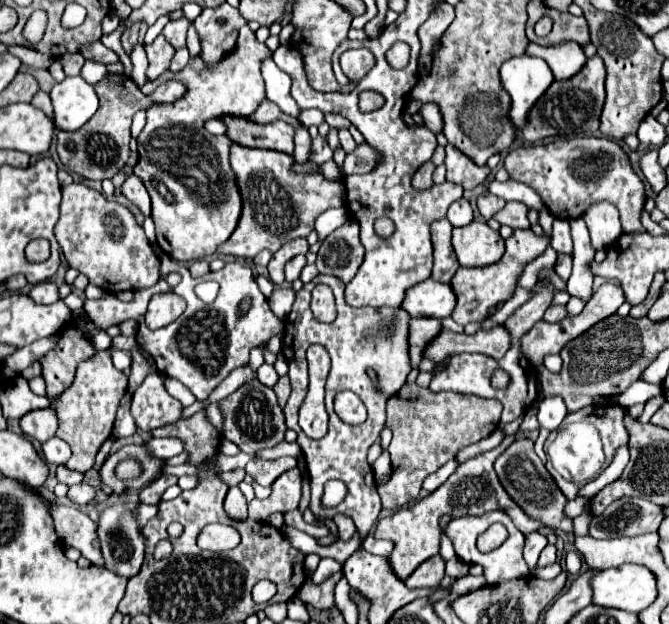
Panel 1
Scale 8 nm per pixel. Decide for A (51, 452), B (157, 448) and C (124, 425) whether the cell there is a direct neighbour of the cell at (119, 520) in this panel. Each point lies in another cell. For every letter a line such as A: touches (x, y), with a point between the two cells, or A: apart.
A: apart
B: apart
C: apart

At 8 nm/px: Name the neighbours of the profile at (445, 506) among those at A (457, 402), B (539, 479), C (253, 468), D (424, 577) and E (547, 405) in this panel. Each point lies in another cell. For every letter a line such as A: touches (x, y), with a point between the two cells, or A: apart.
A: touches (406, 505)
B: touches (507, 492)
C: apart
D: touches (419, 564)
E: touches (536, 414)

